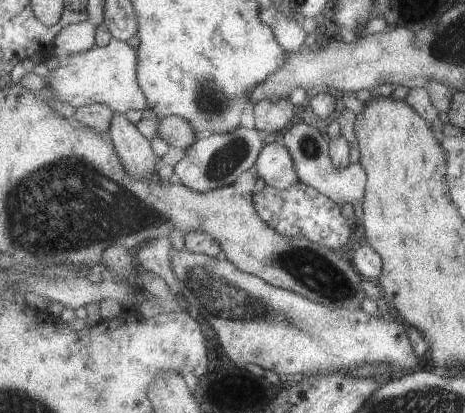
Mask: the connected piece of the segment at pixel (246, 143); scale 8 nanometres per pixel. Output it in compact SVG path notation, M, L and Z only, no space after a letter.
M241 127L227 134L212 134L209 138L198 140L193 146L188 147L185 158L177 165L176 174L185 186L199 192L225 188L235 184L247 170L257 165L257 160L266 145L265 133L257 127Z

